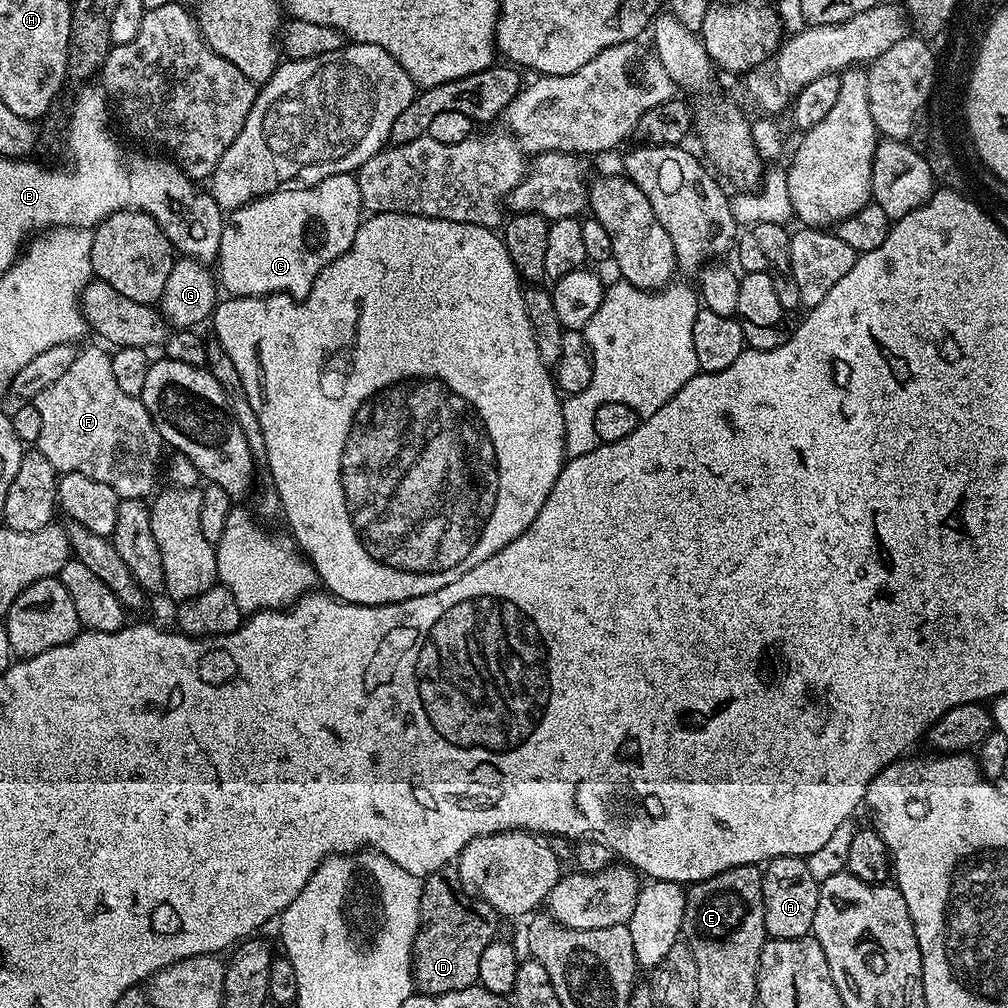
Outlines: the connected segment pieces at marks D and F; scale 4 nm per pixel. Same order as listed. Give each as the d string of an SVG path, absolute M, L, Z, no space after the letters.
M455 867L439 868L423 877L422 898L420 899L420 929L412 947L412 983L417 993L426 996L441 996L473 987L479 981L478 962L482 950L497 939L496 920L498 914L486 902L474 899L462 886Z
M100 348L77 351L74 366L70 366L70 370L66 370L58 382L46 386L46 390L34 398L39 417L42 418L38 450L50 461L50 466L56 468L57 473L86 474L86 478L106 482L106 486L113 488L121 500L139 500L147 497L148 491L153 491L152 483L156 480L156 463L160 460L162 441L144 401L139 396L125 394L119 388L111 361L111 355Z

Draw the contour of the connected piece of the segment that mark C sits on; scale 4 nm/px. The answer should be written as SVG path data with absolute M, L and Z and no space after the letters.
M343 172L322 178L322 182L317 184L289 186L279 192L270 192L259 200L253 200L250 210L229 211L224 221L218 257L218 280L223 291L225 288L229 297L277 294L293 298L307 296L322 269L350 250L362 223L363 206L355 175Z

